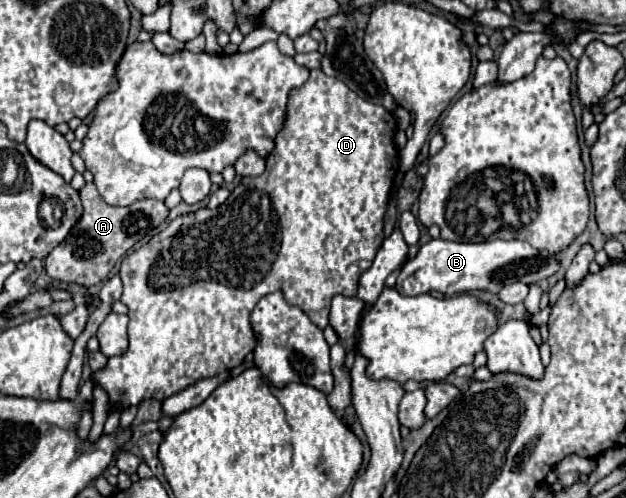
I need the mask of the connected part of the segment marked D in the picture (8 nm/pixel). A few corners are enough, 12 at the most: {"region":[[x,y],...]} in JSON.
{"region":[[311,70],[265,172],[123,258],[163,400],[239,366],[281,290],[313,324],[385,240],[389,110]]}

